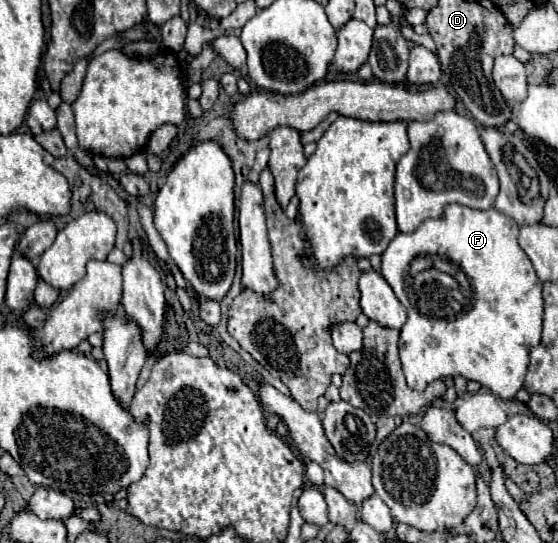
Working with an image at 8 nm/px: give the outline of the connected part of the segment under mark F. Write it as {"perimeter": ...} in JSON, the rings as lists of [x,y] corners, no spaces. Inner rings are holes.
{"perimeter":[[[460,204],[446,206],[446,216],[438,220],[424,220],[414,232],[398,234],[388,250],[382,254],[382,272],[384,280],[394,290],[396,298],[408,310],[408,320],[400,330],[400,362],[406,376],[406,382],[412,390],[424,390],[434,380],[444,380],[446,376],[462,376],[466,380],[474,380],[484,388],[492,390],[494,396],[502,400],[514,400],[516,392],[522,388],[526,370],[528,370],[528,350],[540,344],[542,332],[542,282],[538,280],[530,258],[518,246],[518,224],[500,214],[496,208],[474,210]],[[416,256],[446,256],[456,262],[466,278],[468,290],[450,294],[448,290],[430,290],[428,294],[418,294],[418,300],[410,298],[404,292],[404,276],[410,268],[410,262]]]}

